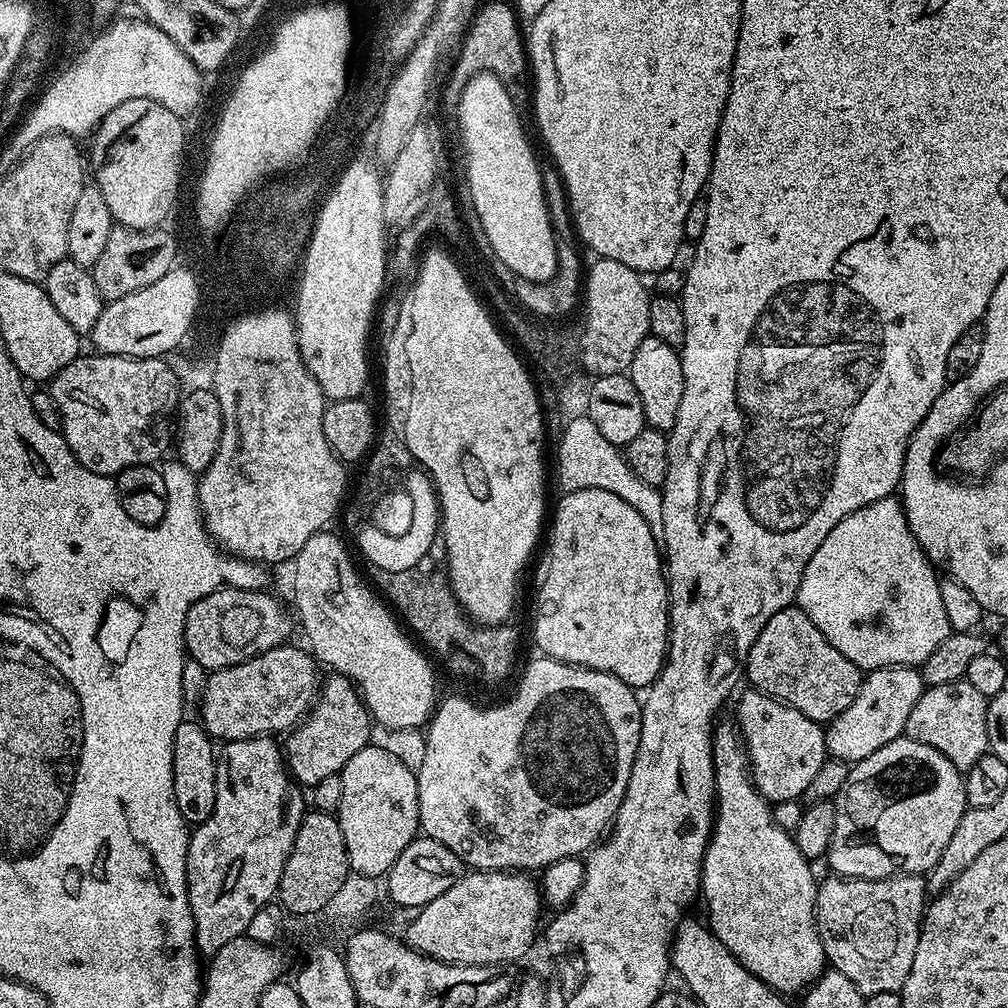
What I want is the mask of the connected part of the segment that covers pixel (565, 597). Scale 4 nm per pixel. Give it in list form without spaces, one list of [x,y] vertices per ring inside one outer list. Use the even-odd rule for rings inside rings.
[[[591,488],[577,492],[564,492],[561,500],[556,504],[556,513],[551,513],[550,528],[552,533],[547,533],[548,549],[544,552],[544,561],[536,568],[536,617],[532,620],[532,636],[541,648],[543,655],[549,660],[561,660],[567,664],[576,664],[579,668],[598,670],[606,674],[614,674],[626,686],[634,690],[644,690],[653,684],[660,671],[664,669],[664,658],[668,655],[668,578],[666,564],[662,559],[662,548],[658,538],[650,530],[646,518],[630,506],[630,502],[622,502],[618,494],[610,494],[610,490]]]

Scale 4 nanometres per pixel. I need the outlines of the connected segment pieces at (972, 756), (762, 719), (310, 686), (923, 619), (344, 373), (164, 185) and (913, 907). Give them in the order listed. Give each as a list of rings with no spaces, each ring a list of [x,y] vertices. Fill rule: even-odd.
[[[955,680],[946,686],[925,687],[904,727],[907,739],[934,746],[938,754],[950,758],[954,767],[967,770],[989,751],[986,734],[988,700],[968,680]]]
[[[747,691],[739,693],[735,723],[746,749],[752,784],[772,804],[800,800],[828,756],[824,728],[817,720],[806,718],[802,710],[794,710],[794,706],[784,704],[765,692]]]
[[[281,644],[238,666],[218,668],[209,675],[198,711],[204,731],[213,741],[227,742],[276,732],[287,733],[312,711],[322,683],[321,669],[311,651],[295,648],[294,644]]]
[[[890,495],[878,502],[870,502],[870,506],[862,506],[862,510],[854,510],[854,514],[842,518],[842,522],[838,522],[838,526],[834,526],[834,530],[830,530],[830,534],[826,534],[822,546],[818,546],[818,550],[814,550],[814,558],[810,558],[810,562],[806,562],[802,582],[796,591],[795,603],[808,615],[810,622],[814,622],[814,626],[818,626],[818,630],[822,630],[822,638],[826,638],[826,642],[830,642],[830,646],[834,646],[834,650],[838,650],[838,654],[846,654],[846,658],[850,658],[850,662],[854,662],[854,666],[858,666],[862,670],[919,666],[926,662],[926,658],[930,658],[930,654],[934,654],[934,650],[938,650],[940,643],[947,638],[949,632],[953,631],[947,620],[946,609],[942,606],[939,589],[941,577],[936,576],[935,571],[937,572],[937,569],[910,530],[904,513],[904,505],[895,495]]]
[[[348,160],[336,177],[316,215],[312,236],[304,249],[302,271],[298,276],[300,289],[296,292],[294,307],[298,350],[306,370],[314,382],[318,382],[329,401],[355,400],[365,395],[364,387],[368,384],[368,335],[372,330],[374,332],[374,317],[382,300],[380,291],[384,288],[388,270],[386,244],[384,248],[384,182],[381,169],[369,160]]]
[[[150,96],[130,98],[126,102],[122,102],[122,106],[114,106],[114,110],[110,110],[110,114],[106,114],[104,119],[100,121],[91,137],[91,140],[93,140],[90,164],[91,167],[92,164],[96,167],[96,177],[94,177],[96,188],[102,190],[102,198],[106,198],[106,206],[110,206],[112,219],[119,227],[146,230],[147,228],[157,228],[165,223],[164,219],[167,218],[176,202],[176,194],[180,188],[180,171],[184,168],[184,124],[185,121],[181,117],[175,116],[170,110],[166,110],[166,106],[162,106]]]
[[[835,874],[829,875],[829,880],[819,885],[816,889],[816,928],[820,932],[820,941],[824,947],[824,955],[827,963],[835,971],[846,974],[850,982],[854,982],[856,989],[865,997],[883,992],[900,992],[904,987],[906,978],[910,974],[910,966],[914,966],[914,950],[918,950],[918,938],[920,937],[920,926],[926,911],[926,880],[923,875],[915,876],[891,876],[885,880],[848,880],[845,876]]]

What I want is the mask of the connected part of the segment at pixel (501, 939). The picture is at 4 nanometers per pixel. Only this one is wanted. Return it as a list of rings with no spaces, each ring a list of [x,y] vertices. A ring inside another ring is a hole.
[[[472,870],[461,876],[446,894],[438,894],[434,902],[419,909],[416,916],[402,933],[404,943],[415,952],[441,960],[447,964],[498,964],[511,965],[511,960],[520,960],[532,948],[536,940],[536,927],[540,924],[542,892],[531,880],[531,875],[516,870]]]

